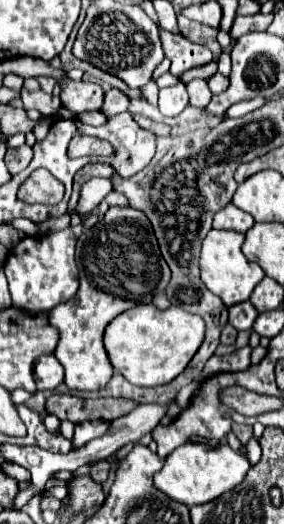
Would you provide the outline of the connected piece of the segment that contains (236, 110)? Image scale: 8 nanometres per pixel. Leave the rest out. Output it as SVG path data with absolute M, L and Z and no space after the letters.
M254 98L254 100L236 102L236 104L232 104L232 106L226 110L226 116L228 116L228 118L238 118L238 116L244 116L244 114L248 114L250 110L256 110L256 108L260 108L262 104L266 104L266 100L264 100L264 98Z

